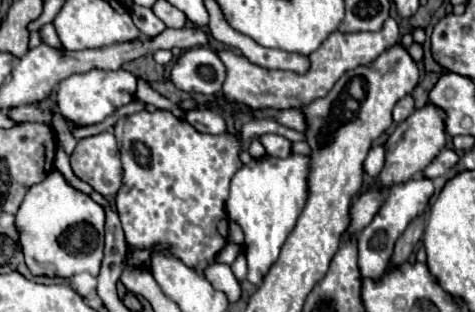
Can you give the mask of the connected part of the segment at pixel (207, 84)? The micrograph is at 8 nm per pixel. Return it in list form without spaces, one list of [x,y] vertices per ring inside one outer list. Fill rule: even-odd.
[[[205,47],[185,51],[171,67],[171,81],[187,93],[213,95],[225,81],[225,65],[219,55]]]

